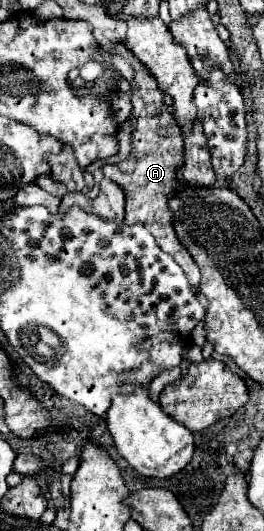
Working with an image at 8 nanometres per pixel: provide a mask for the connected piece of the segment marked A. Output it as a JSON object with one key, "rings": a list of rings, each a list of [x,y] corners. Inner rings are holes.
{"rings":[[[117,42],[113,46],[113,54],[125,58],[135,70],[135,78],[133,78],[135,86],[131,86],[131,90],[129,90],[129,98],[133,104],[129,122],[133,128],[131,130],[131,156],[135,160],[135,170],[131,174],[121,172],[121,170],[105,170],[105,176],[111,178],[113,182],[117,182],[125,192],[125,220],[129,220],[129,224],[141,222],[155,236],[155,242],[159,244],[159,248],[175,258],[175,262],[187,274],[193,290],[197,292],[197,286],[201,282],[199,266],[193,262],[193,258],[185,250],[185,246],[177,240],[173,224],[171,224],[173,214],[167,206],[167,198],[173,192],[173,186],[177,184],[177,168],[181,166],[181,160],[183,160],[181,128],[175,122],[173,114],[169,112],[167,104],[163,102],[163,92],[159,90],[159,86],[157,86],[155,78],[149,74],[149,70],[145,70],[145,66],[121,42]]]}

